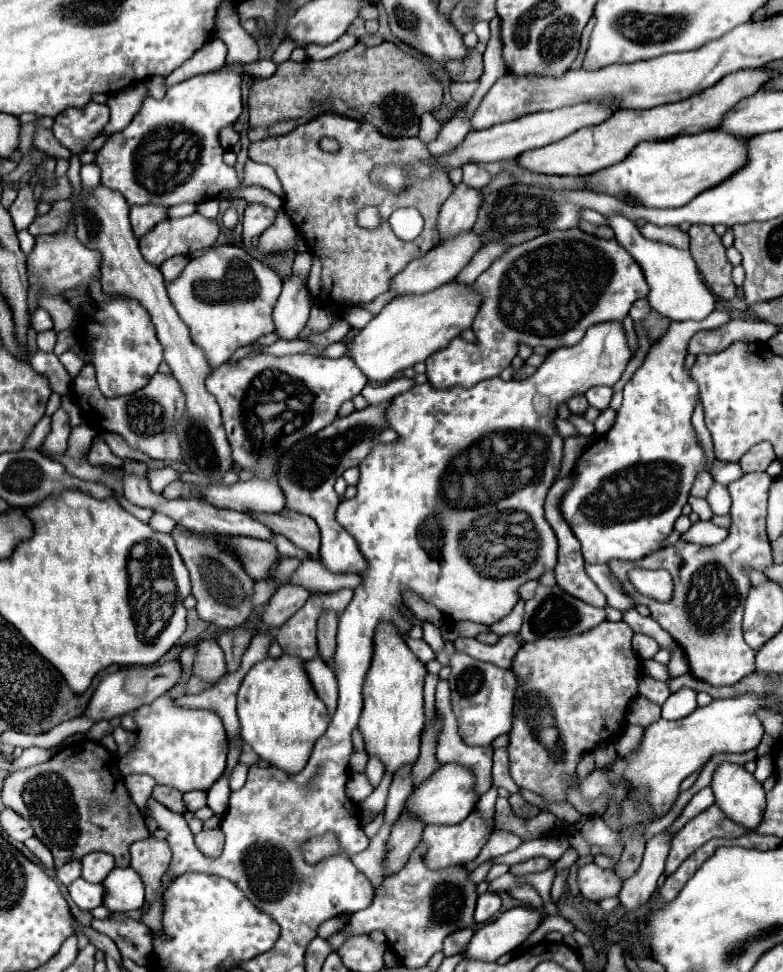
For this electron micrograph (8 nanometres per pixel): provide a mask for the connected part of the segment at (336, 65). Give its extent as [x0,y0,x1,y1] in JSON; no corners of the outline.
[250,41,444,141]

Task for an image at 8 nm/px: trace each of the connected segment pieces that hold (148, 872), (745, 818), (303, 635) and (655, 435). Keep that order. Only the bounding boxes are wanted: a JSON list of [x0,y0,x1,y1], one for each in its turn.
[[132,837,172,933],[712,763,766,831],[276,589,352,661],[560,311,742,563]]

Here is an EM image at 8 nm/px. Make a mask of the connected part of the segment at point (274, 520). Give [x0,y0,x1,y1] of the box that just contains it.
[254,511,320,561]

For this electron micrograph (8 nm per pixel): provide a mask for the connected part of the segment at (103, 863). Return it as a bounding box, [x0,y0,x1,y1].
[82,853,114,883]

